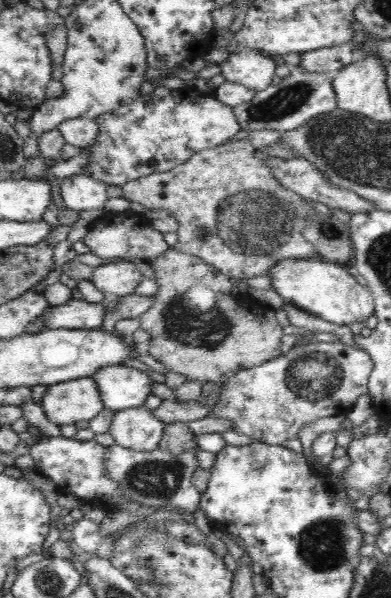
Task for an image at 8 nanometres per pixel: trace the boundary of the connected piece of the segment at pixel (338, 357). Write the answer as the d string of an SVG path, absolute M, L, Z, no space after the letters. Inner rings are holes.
M321 341L293 346L287 353L271 357L260 365L243 369L230 377L220 386L219 402L207 416L212 419L228 419L233 425L230 431L248 435L270 445L281 446L286 439L298 438L304 425L316 419L350 413L356 400L368 392L367 381L372 366L368 352L354 343Z

